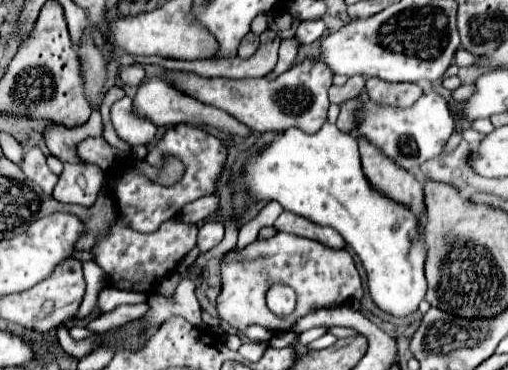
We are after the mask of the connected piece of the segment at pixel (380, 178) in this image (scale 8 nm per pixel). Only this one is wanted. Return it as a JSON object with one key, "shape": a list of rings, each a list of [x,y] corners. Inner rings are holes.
{"shape":[[[367,139],[359,141],[359,153],[363,163],[363,173],[373,187],[389,195],[391,199],[407,205],[417,217],[425,213],[423,207],[423,183],[417,181],[409,171],[401,171],[393,159],[383,159],[383,155]]]}

